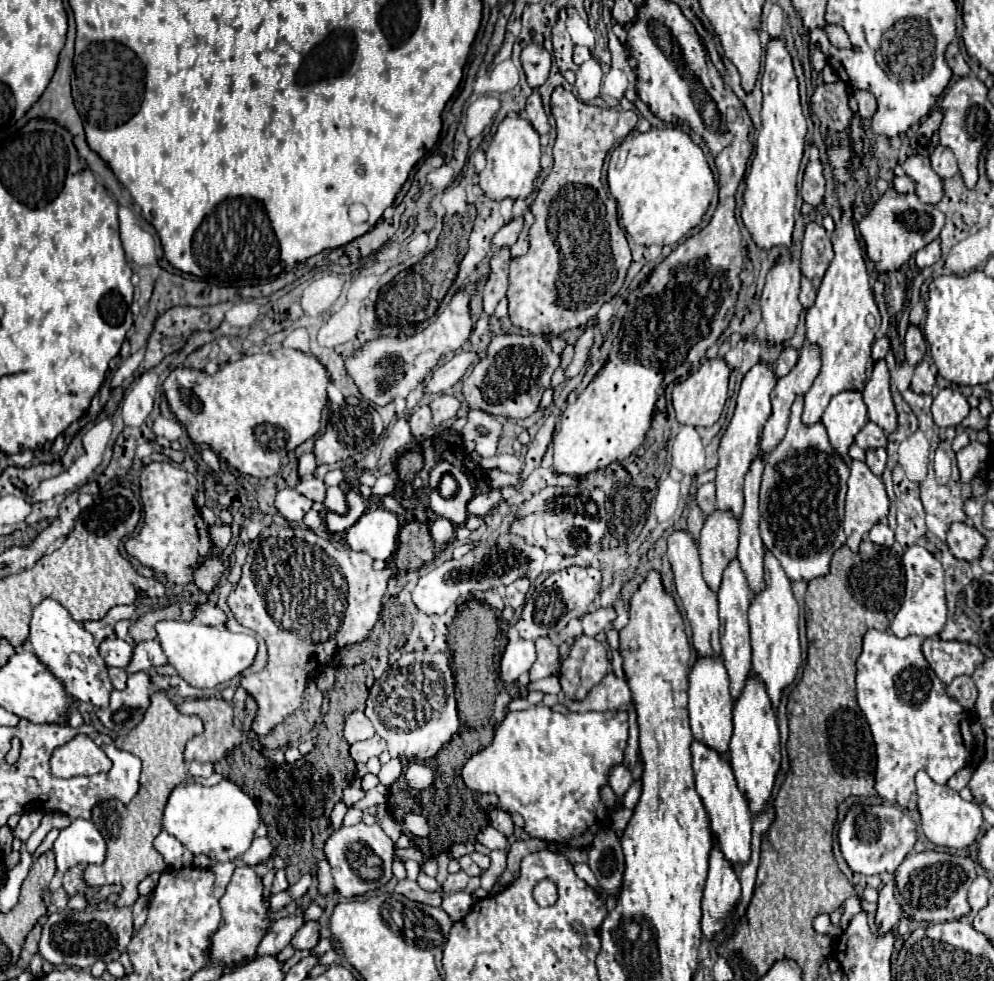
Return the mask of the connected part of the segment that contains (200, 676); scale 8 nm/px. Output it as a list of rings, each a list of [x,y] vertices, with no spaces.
[[[158,622],[156,632],[164,654],[172,664],[156,668],[157,673],[173,676],[178,670],[178,674],[194,688],[216,688],[218,684],[230,682],[254,664],[258,652],[258,642],[254,636],[234,634],[224,626],[204,626],[198,622]]]

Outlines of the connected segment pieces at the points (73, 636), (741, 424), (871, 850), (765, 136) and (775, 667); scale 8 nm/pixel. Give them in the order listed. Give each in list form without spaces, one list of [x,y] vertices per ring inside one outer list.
[[[46,598],[34,608],[30,620],[30,636],[28,636],[34,654],[48,666],[48,670],[62,680],[66,692],[82,702],[88,702],[96,708],[106,708],[110,704],[110,692],[114,686],[110,684],[106,662],[98,652],[98,644],[90,632],[84,630],[82,624],[72,620],[66,608],[62,608],[56,600]]]
[[[756,364],[742,380],[740,392],[738,392],[738,400],[736,400],[736,408],[732,414],[732,420],[720,440],[720,448],[718,448],[718,466],[716,466],[716,494],[718,494],[718,508],[722,512],[732,512],[732,516],[736,520],[740,520],[742,516],[742,504],[744,504],[744,496],[742,496],[742,484],[744,484],[744,476],[750,470],[750,464],[754,462],[754,456],[758,456],[758,444],[762,438],[762,428],[766,424],[766,420],[770,418],[770,392],[776,386],[776,378],[774,372],[764,366],[764,364]]]
[[[852,806],[840,826],[838,840],[840,840],[840,850],[844,860],[848,862],[852,872],[864,874],[864,876],[874,876],[874,874],[892,874],[902,860],[912,852],[914,842],[916,842],[916,824],[912,818],[898,806]]]
[[[770,40],[766,52],[766,66],[762,74],[762,128],[756,138],[756,156],[752,160],[746,190],[742,196],[742,220],[752,240],[760,250],[774,246],[788,248],[792,244],[794,204],[796,204],[796,176],[804,152],[806,118],[798,98],[798,82],[792,68],[792,58],[782,40]]]
[[[766,550],[764,556],[764,580],[766,588],[752,598],[750,604],[750,638],[752,638],[752,674],[764,682],[772,700],[774,714],[778,714],[782,692],[796,680],[802,664],[802,650],[798,640],[798,604],[790,590],[790,580],[778,564],[778,560]]]

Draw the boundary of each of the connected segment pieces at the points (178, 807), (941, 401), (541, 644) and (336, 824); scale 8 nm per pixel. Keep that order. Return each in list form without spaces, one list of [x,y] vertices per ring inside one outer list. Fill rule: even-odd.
[[[228,778],[210,788],[202,784],[176,786],[168,798],[162,820],[164,830],[176,836],[194,856],[204,854],[216,862],[230,862],[244,854],[254,840],[258,824],[260,812],[254,800]]]
[[[944,388],[932,402],[932,416],[938,426],[958,426],[970,412],[967,398],[954,388]]]
[[[538,638],[536,650],[538,650],[538,660],[530,668],[530,682],[536,682],[548,676],[558,676],[562,666],[562,656],[558,648],[548,638]]]
[[[338,802],[336,806],[334,806],[334,810],[332,810],[332,816],[330,816],[330,820],[332,820],[332,828],[334,830],[338,830],[338,828],[342,828],[342,820],[344,820],[344,814],[346,814],[346,806],[344,806],[344,802]]]

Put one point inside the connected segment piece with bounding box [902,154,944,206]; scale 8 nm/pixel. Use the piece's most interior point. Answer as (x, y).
(929, 189)

